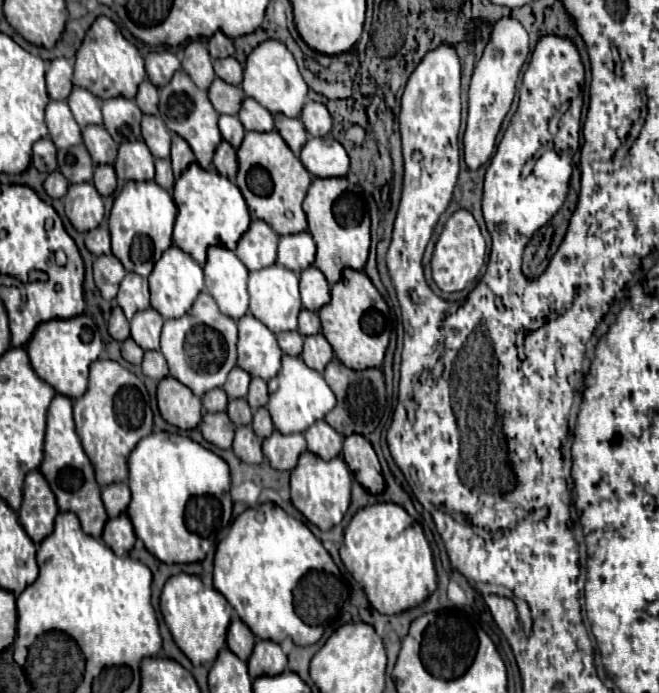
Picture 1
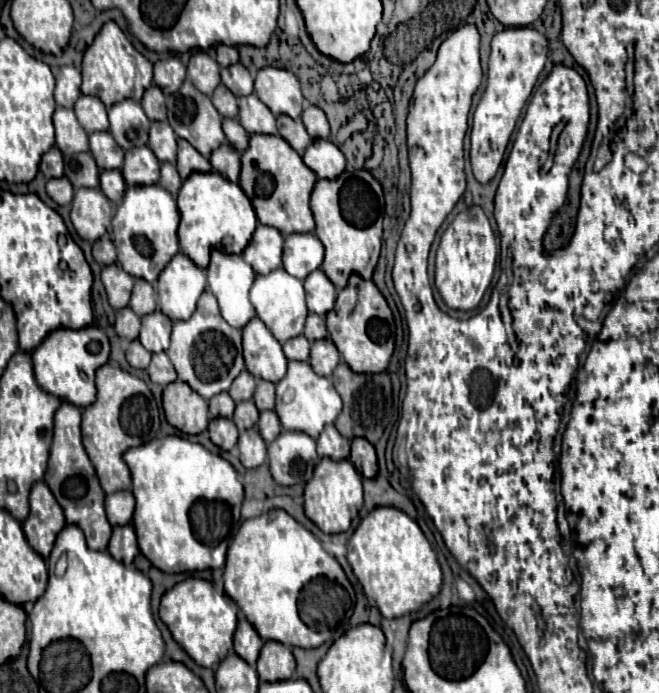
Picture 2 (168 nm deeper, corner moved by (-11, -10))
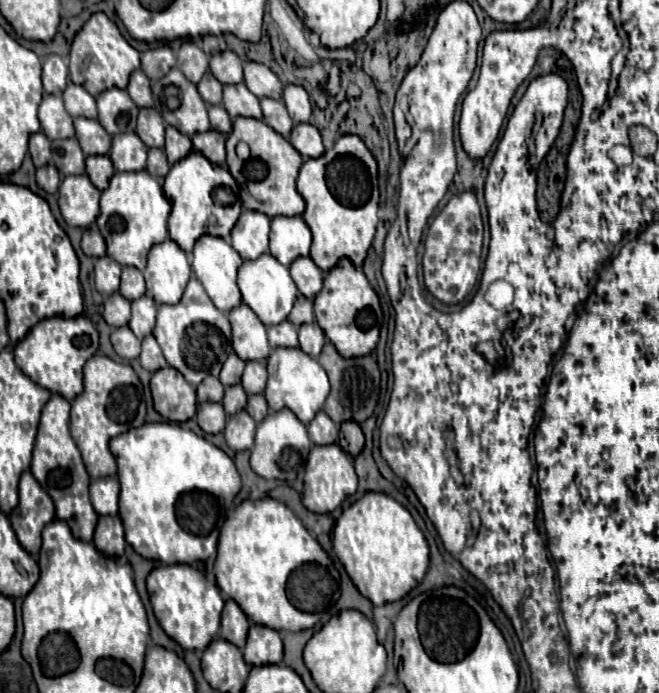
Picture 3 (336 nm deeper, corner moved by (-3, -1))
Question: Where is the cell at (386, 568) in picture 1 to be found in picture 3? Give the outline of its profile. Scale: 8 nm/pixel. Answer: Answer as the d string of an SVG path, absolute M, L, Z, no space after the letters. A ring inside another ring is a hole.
M370 491L342 511L334 525L332 549L358 591L374 605L402 599L428 571L430 549L422 531L408 509L384 493Z

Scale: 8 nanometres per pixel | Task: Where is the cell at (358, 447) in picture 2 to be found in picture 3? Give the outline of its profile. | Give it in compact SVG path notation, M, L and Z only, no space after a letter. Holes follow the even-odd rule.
M344 421L340 427L340 447L348 455L358 455L364 447L364 435L360 431L360 425L356 421Z

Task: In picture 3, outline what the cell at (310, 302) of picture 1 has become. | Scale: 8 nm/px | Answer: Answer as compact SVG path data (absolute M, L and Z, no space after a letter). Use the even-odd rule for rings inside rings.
M298 257L290 265L290 275L298 287L298 291L306 299L314 299L322 289L322 271L316 267L316 263L310 257Z

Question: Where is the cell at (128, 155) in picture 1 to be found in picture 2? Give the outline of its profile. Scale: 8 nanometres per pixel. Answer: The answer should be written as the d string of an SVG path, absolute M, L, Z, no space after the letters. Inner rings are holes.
M148 146L132 148L124 156L122 176L128 186L148 186L160 180L160 162Z

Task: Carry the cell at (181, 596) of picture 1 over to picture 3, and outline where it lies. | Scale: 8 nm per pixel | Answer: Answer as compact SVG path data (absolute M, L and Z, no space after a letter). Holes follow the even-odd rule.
M180 563L168 567L156 567L150 571L146 579L150 603L158 623L162 625L164 633L184 649L204 651L204 647L208 647L208 643L216 637L220 629L220 613L224 607L224 599L212 585L216 584L206 581L204 573L200 573L192 565L180 565ZM206 597L212 597L212 601L206 601Z

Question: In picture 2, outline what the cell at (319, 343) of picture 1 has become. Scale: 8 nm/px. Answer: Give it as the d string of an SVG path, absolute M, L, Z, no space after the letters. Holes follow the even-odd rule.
M330 338L312 342L312 348L310 348L310 366L314 368L316 374L330 378L334 368L338 366L338 362L340 362L340 354L338 354L338 350L332 344Z

